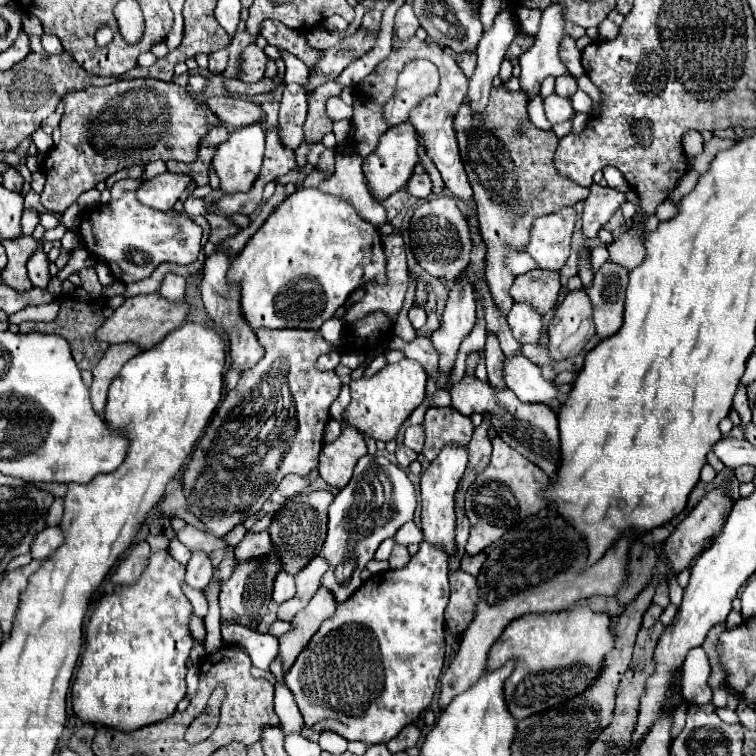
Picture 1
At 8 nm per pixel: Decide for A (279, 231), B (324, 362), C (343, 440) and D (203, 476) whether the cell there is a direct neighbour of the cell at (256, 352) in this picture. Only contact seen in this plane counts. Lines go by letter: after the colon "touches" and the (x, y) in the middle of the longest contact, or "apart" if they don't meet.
A: touches (239, 296)
B: apart
C: apart
D: touches (262, 350)

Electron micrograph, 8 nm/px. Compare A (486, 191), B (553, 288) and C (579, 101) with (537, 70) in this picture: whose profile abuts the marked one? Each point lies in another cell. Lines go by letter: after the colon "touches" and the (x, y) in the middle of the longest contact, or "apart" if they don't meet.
A: touches (524, 94)
B: apart
C: apart

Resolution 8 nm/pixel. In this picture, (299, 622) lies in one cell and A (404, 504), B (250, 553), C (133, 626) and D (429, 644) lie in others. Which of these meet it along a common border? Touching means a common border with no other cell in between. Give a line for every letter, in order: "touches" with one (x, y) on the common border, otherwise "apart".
A: touches (330, 594)
B: apart
C: apart
D: touches (311, 638)

